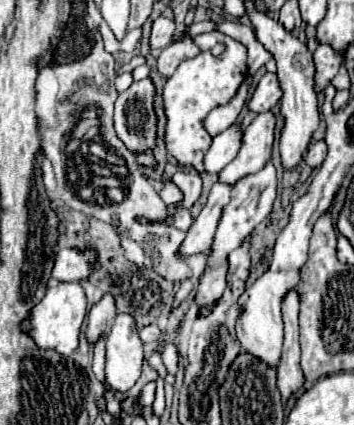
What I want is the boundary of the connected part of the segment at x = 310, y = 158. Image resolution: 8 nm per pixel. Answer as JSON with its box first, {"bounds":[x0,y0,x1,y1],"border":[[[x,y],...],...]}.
{"bounds":[304,140,326,170],"border":[[[320,140],[320,142],[312,142],[308,146],[308,152],[304,156],[304,162],[314,170],[314,168],[318,168],[324,162],[324,158],[326,158],[326,142]]]}

